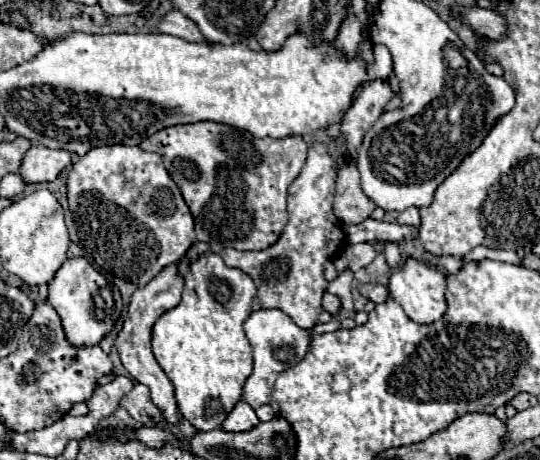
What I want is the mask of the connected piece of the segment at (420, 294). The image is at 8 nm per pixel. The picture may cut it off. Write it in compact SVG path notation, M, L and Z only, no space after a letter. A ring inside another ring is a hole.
M409 257L399 271L395 271L389 279L389 293L391 299L395 299L407 313L409 319L413 319L415 323L433 323L437 319L443 317L443 313L447 311L447 303L445 303L445 289L447 289L447 273L435 267L429 267L429 263Z

